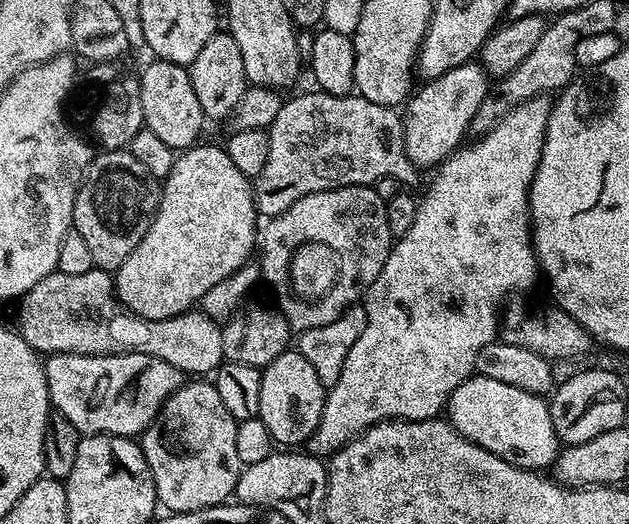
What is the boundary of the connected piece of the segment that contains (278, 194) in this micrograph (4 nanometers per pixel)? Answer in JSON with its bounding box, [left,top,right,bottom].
[253,89,420,216]

